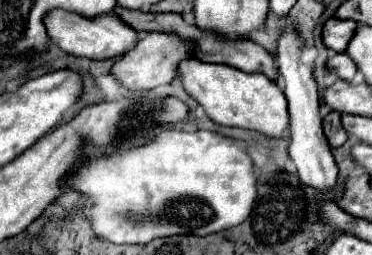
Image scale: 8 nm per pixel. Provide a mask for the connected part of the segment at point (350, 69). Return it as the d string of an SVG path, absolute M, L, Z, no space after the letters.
M334 53L328 61L326 61L326 69L334 75L338 75L342 81L352 81L352 77L356 75L356 65L354 61L346 55L346 53Z

